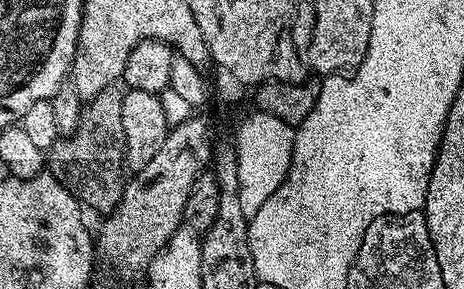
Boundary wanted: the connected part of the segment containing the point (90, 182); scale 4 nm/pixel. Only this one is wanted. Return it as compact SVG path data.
M113 86L87 101L75 130L57 140L46 156L50 174L85 209L107 214L118 206L126 183L124 135L122 134L122 98L124 92Z

